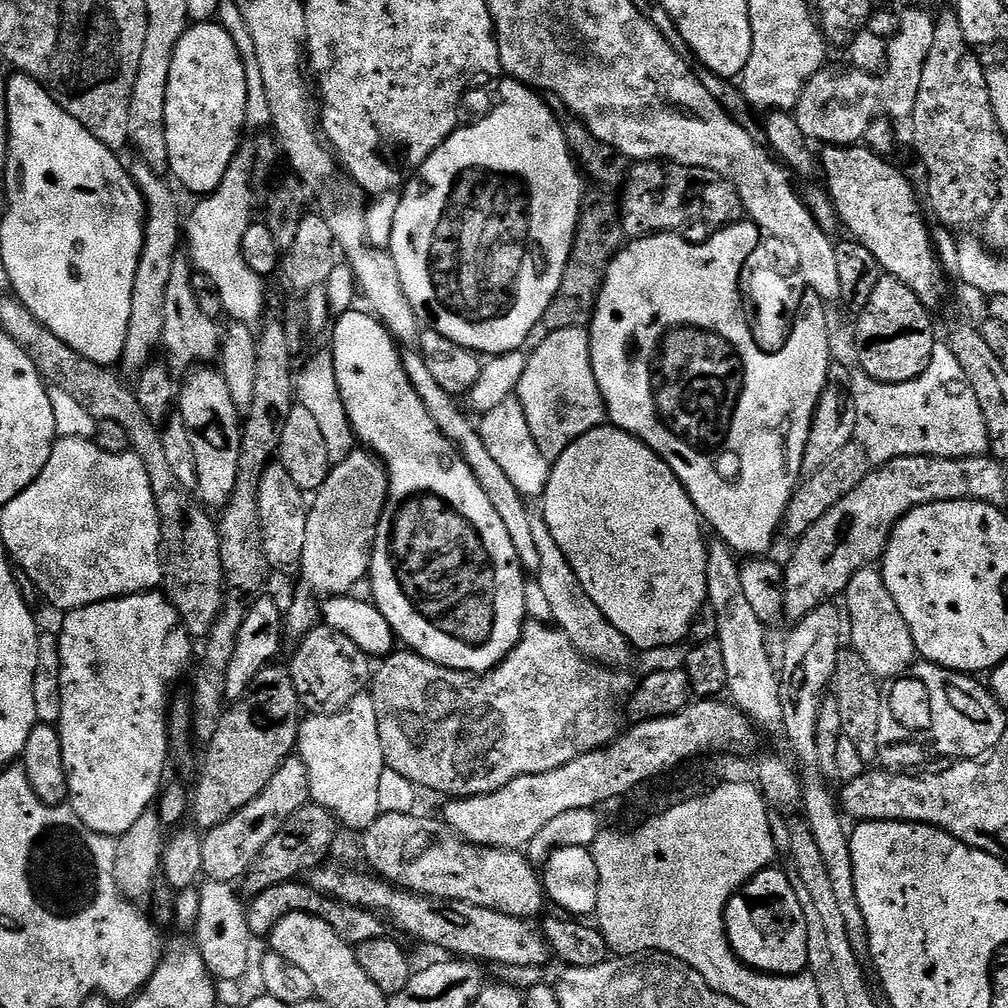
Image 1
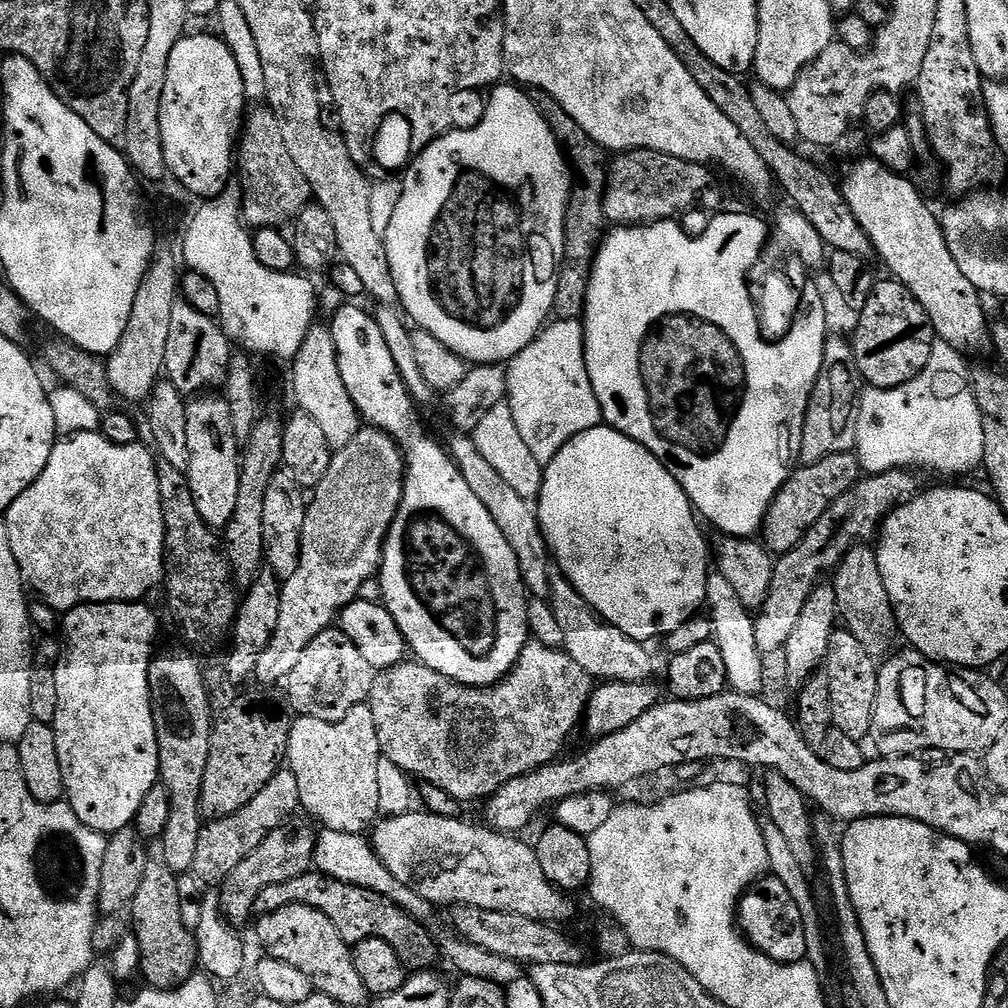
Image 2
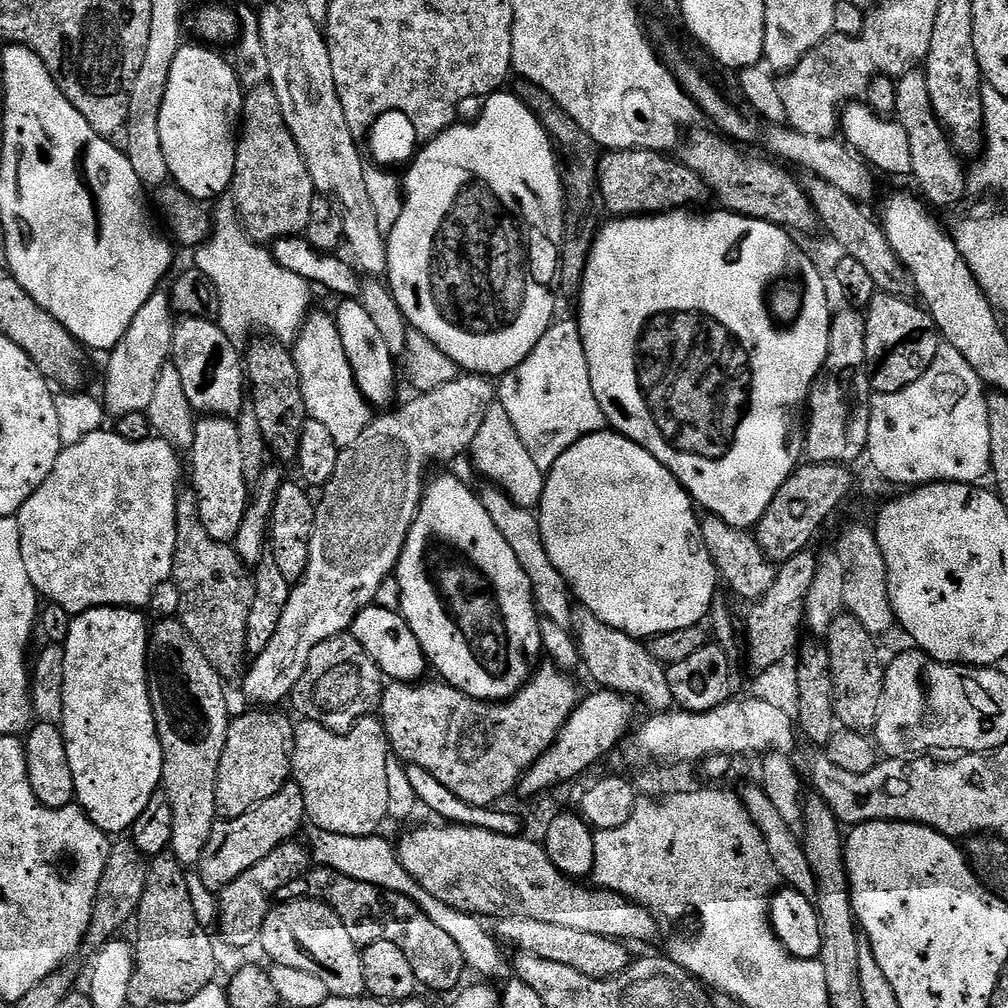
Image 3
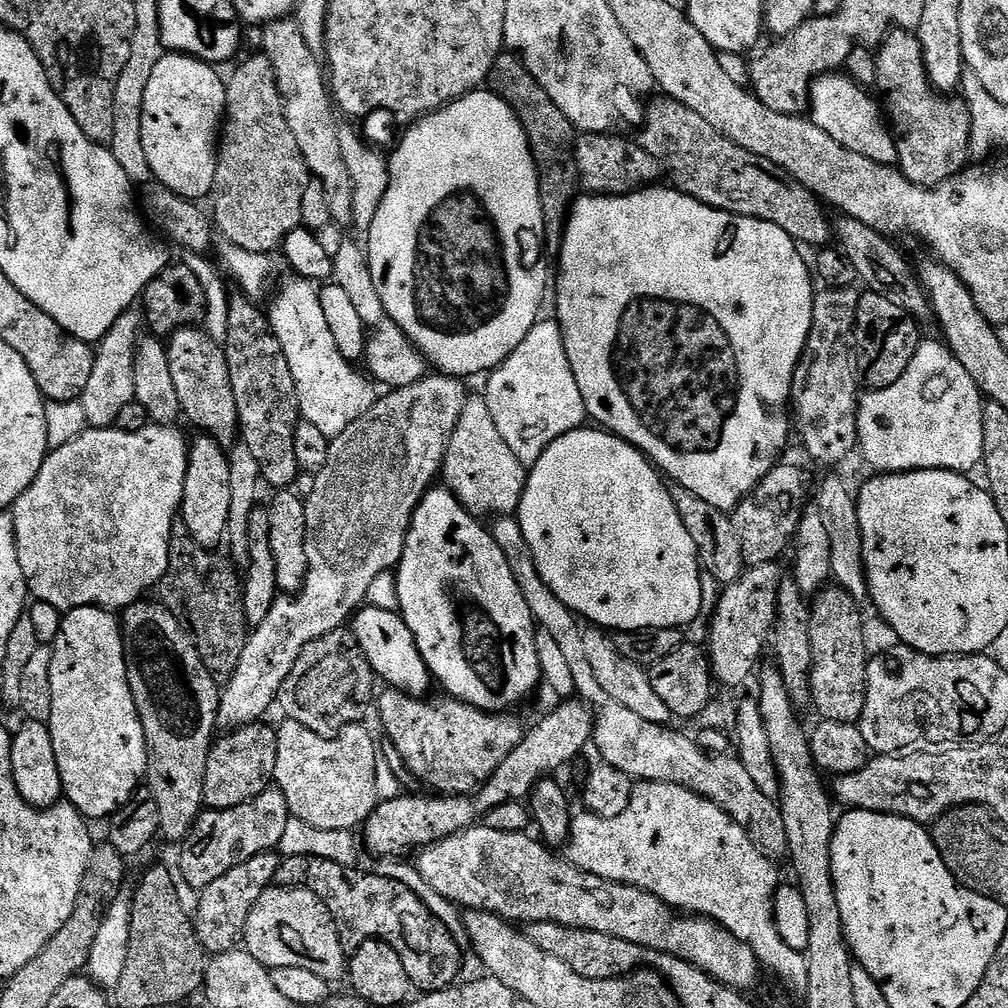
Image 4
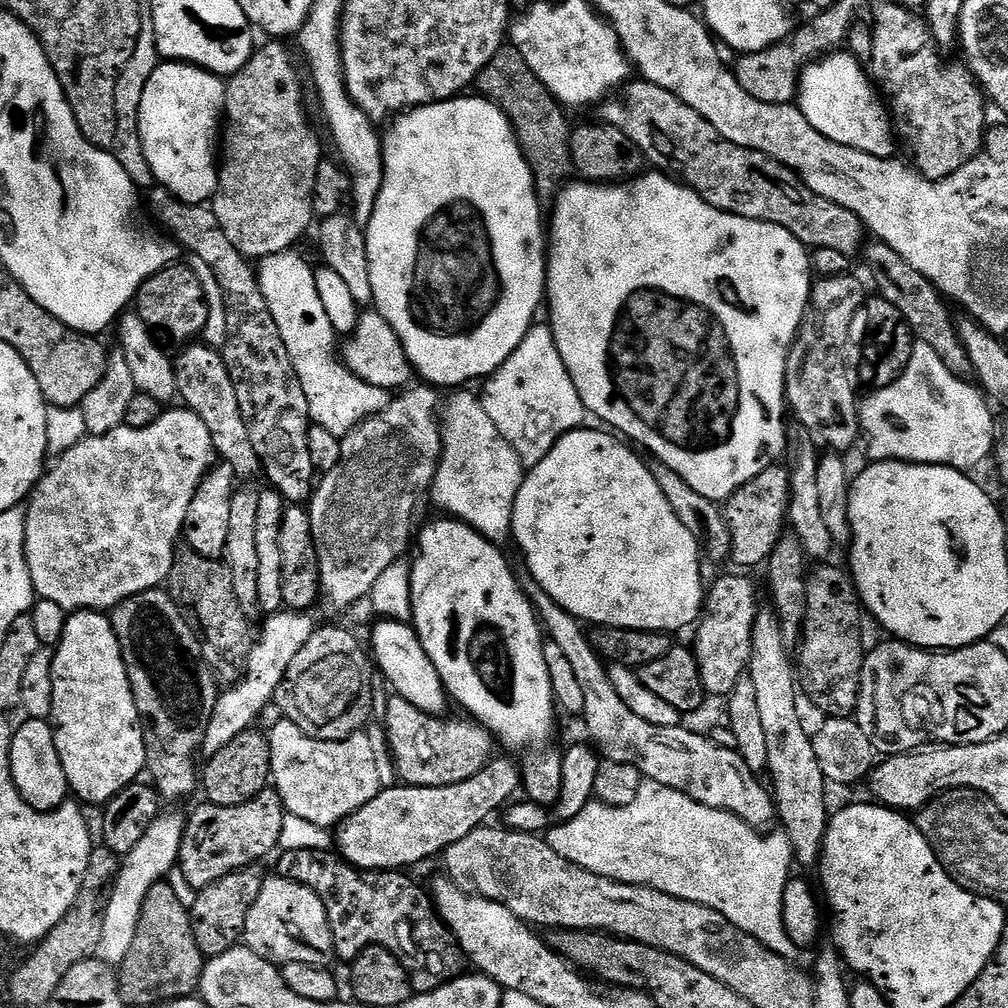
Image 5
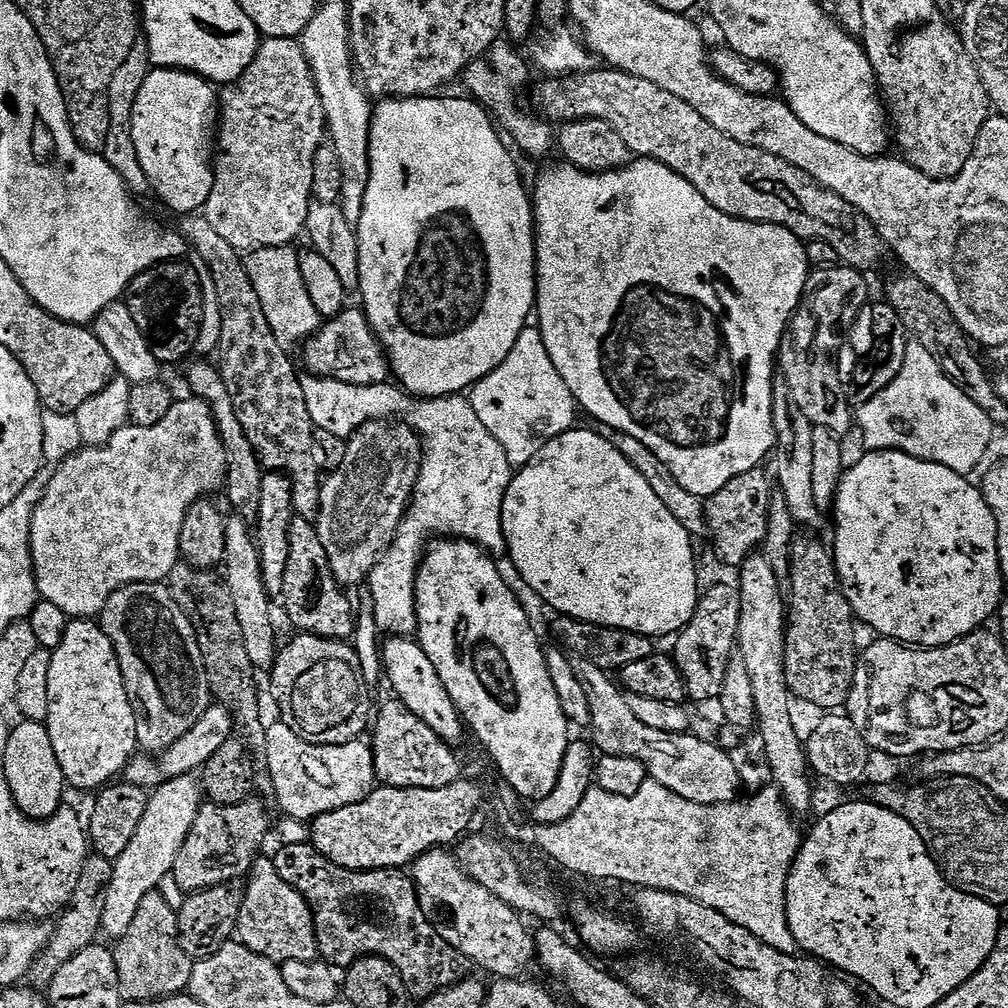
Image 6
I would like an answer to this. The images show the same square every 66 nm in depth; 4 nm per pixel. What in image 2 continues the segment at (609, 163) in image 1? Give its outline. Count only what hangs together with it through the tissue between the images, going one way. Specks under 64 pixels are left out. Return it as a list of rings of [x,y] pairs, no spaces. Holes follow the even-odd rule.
[[[537,88],[531,89],[530,95],[534,106],[546,118],[550,130],[556,136],[561,149],[566,153],[569,165],[580,175],[584,188],[573,187],[568,198],[568,209],[564,219],[564,231],[566,239],[562,249],[562,263],[556,277],[556,302],[554,312],[560,318],[576,318],[583,313],[584,295],[588,292],[588,275],[592,272],[592,262],[596,258],[596,250],[602,239],[602,233],[606,228],[604,219],[604,186],[607,183],[605,149],[601,148],[550,94],[546,94]]]

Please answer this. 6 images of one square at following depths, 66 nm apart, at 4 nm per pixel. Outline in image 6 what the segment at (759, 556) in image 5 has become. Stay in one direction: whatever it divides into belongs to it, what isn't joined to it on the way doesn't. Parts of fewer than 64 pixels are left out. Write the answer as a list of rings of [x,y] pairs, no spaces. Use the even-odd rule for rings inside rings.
[[[764,470],[755,472],[747,472],[738,478],[734,478],[722,490],[718,490],[718,494],[707,497],[704,505],[704,514],[708,517],[708,526],[710,537],[716,543],[716,552],[728,564],[739,566],[757,551],[756,548],[765,543],[768,539],[768,515],[770,514],[770,506],[772,505],[772,494],[774,491],[773,481],[764,473]]]

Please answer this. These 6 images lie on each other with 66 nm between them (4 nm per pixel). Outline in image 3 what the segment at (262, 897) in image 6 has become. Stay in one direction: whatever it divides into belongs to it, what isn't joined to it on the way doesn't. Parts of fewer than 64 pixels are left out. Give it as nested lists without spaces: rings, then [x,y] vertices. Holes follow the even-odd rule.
[[[316,898],[296,899],[300,900],[288,900],[277,908],[269,907],[259,921],[260,944],[269,961],[316,975],[333,996],[364,996],[361,949],[357,941],[352,939],[346,926],[342,926],[338,914],[334,914],[327,904]]]

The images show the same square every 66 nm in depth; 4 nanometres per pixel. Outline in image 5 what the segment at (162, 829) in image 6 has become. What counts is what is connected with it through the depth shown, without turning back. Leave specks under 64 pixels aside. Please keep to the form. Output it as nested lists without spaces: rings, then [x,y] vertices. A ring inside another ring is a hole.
[[[162,814],[150,826],[150,830],[142,836],[142,840],[134,846],[134,850],[121,861],[119,871],[108,894],[107,907],[104,914],[102,940],[97,949],[97,959],[104,964],[119,966],[122,964],[136,937],[136,928],[142,912],[142,906],[148,891],[156,883],[163,881],[171,869],[175,869],[179,861],[180,848],[184,830],[185,817]]]

